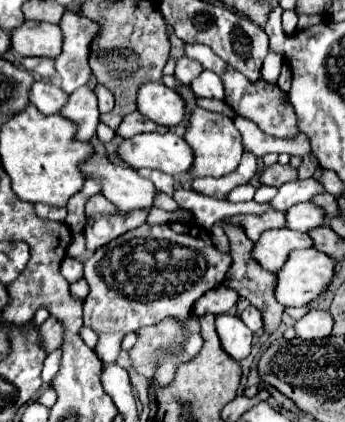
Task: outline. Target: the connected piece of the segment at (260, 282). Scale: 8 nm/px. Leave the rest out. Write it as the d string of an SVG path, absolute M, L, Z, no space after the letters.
M224 224L224 232L226 236L230 238L230 244L232 244L232 250L230 250L230 256L232 256L232 266L228 270L228 276L224 278L224 286L236 290L240 296L248 298L260 312L262 312L262 320L264 320L264 332L270 332L274 334L278 330L278 322L282 318L282 312L284 312L284 306L276 302L274 298L274 282L276 282L276 276L262 270L260 266L256 266L256 262L250 258L250 252L252 252L252 246L254 242L246 238L246 234L236 228L236 226L230 226L230 224Z

